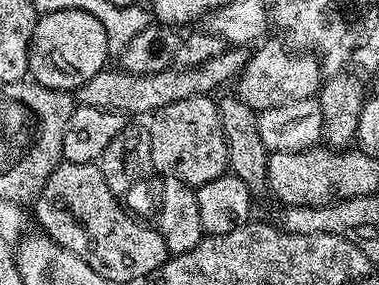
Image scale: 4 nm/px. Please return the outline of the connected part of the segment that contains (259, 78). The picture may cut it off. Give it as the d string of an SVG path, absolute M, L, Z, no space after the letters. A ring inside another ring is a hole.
M263 42L259 51L251 54L248 65L236 80L237 98L244 101L255 113L276 109L276 105L288 105L288 101L304 101L317 96L319 87L324 82L321 63L310 53L285 51L278 43ZM298 54L298 55L293 55Z

